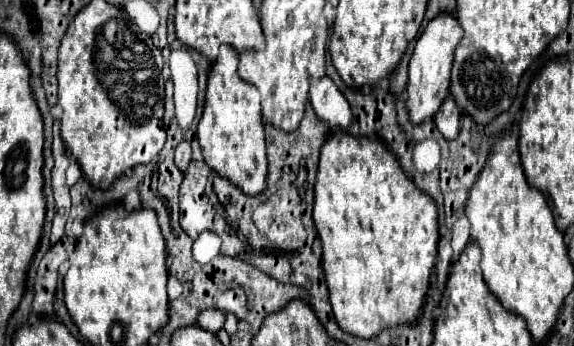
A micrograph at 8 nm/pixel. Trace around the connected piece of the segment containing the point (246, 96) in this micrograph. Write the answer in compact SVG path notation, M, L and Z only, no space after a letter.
M223 44L219 56L209 70L207 96L203 116L197 128L197 138L203 150L205 162L221 176L239 184L247 194L259 194L265 188L267 156L265 156L265 134L259 106L259 92L253 84L245 82L237 72L235 48Z

